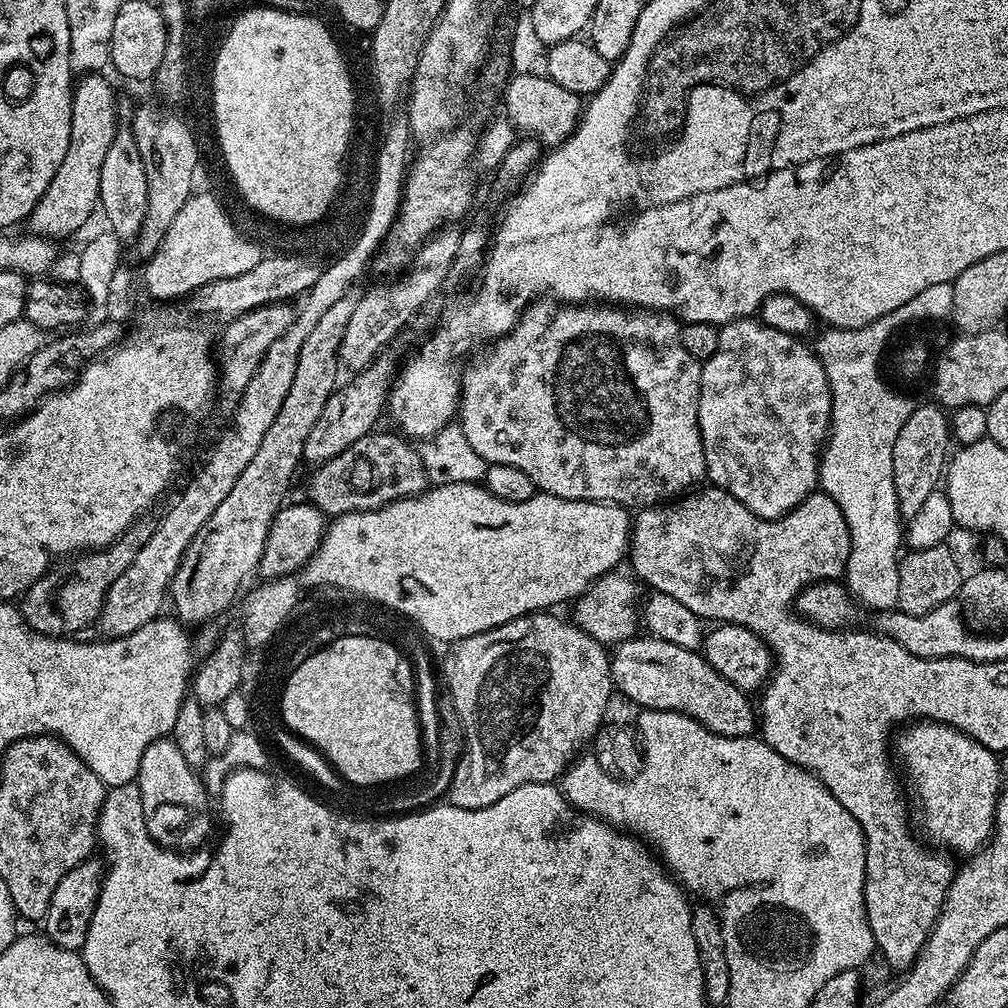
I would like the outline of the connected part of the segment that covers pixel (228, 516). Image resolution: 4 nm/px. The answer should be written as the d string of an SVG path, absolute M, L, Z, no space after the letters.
M354 290L349 291L345 296L335 302L328 311L319 319L315 329L308 334L300 350L294 380L291 389L288 390L284 402L276 416L274 422L264 438L262 444L252 458L250 464L244 468L236 484L224 498L220 506L214 510L214 514L200 528L196 536L191 541L190 546L184 552L180 560L179 568L175 572L170 585L170 602L174 604L175 615L186 624L190 622L204 622L216 614L222 613L234 600L242 582L248 574L254 572L259 567L262 550L265 549L266 538L273 518L283 508L285 496L294 478L294 472L298 464L302 462L304 442L310 434L314 424L318 422L320 413L324 409L329 396L338 386L338 370L340 371L339 350L342 338L345 336L346 326L349 325L350 318L354 316L354 311L358 308L362 294Z

